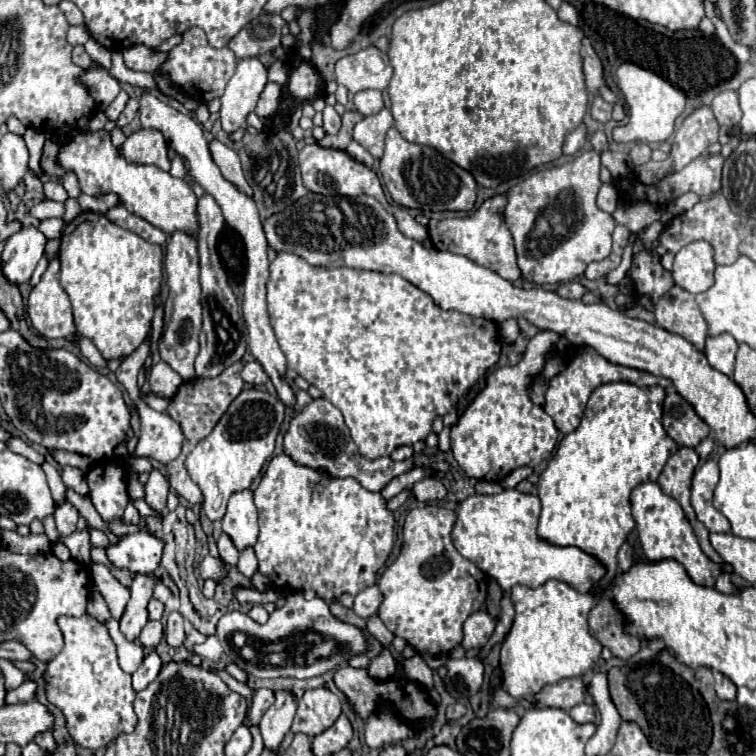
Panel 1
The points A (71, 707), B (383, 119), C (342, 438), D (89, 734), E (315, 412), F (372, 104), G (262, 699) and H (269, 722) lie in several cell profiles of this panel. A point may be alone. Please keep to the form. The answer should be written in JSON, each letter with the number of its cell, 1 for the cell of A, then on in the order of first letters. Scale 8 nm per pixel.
{"A":1,"B":2,"C":3,"D":1,"E":3,"F":4,"G":5,"H":6}

